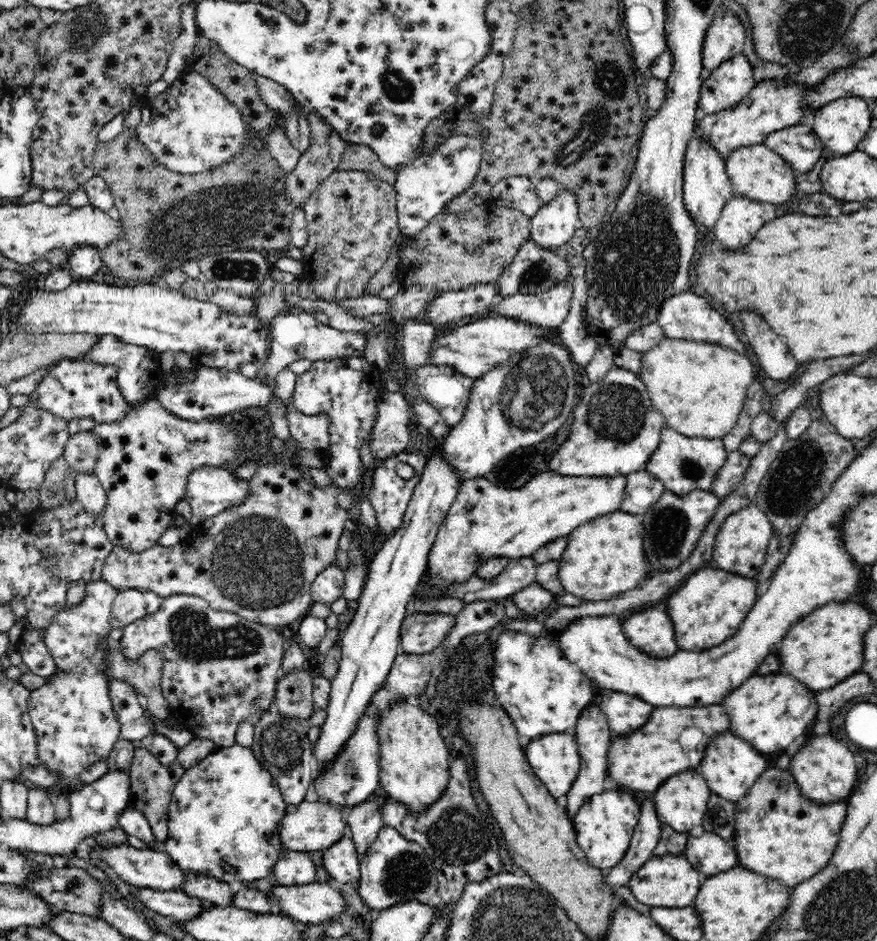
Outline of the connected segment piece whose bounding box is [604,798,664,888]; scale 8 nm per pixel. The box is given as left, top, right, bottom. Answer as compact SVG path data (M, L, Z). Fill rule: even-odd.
M644 798L639 805L639 821L625 856L604 873L605 883L613 888L626 887L629 884L633 874L653 856L653 850L660 840L664 824L658 819L653 800Z

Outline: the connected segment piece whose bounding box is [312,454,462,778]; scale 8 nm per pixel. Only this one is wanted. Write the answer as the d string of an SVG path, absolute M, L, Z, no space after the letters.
M436 454L434 458L430 458L430 462L427 462L423 469L424 478L419 480L415 486L411 502L407 506L406 514L404 514L403 526L399 531L394 532L390 538L384 539L375 551L375 556L371 559L367 569L367 577L361 597L357 600L356 605L351 608L351 617L342 632L340 638L342 660L336 676L331 680L324 724L320 726L320 736L318 736L318 740L313 746L312 758L315 762L315 769L313 770L315 778L320 778L322 774L326 774L326 770L332 762L338 762L338 756L344 752L348 740L354 736L355 728L358 727L358 722L366 712L371 698L387 679L388 672L391 671L396 660L396 644L398 644L398 638L400 638L402 620L406 616L406 604L413 599L412 594L418 586L418 580L422 578L424 572L427 572L428 557L437 537L437 532L444 523L449 508L455 501L462 484L462 479L460 479L458 472L455 472L451 460L449 458L444 460L442 454Z

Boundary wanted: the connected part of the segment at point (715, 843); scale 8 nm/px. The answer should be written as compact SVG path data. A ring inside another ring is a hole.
M705 831L700 836L689 836L684 856L702 876L715 876L738 866L737 854L732 843L713 832Z

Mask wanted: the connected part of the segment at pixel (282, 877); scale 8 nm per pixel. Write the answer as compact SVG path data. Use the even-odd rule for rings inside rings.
M285 849L271 875L277 885L308 885L318 882L314 864L309 852Z

